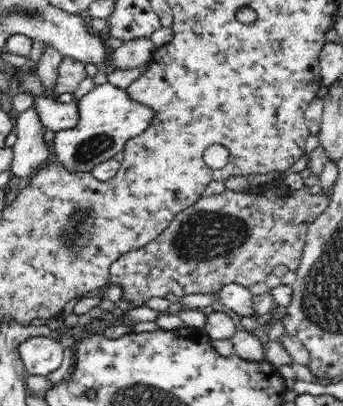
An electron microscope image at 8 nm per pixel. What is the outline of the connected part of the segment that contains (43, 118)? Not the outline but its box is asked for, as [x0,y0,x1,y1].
[33,96,79,131]

